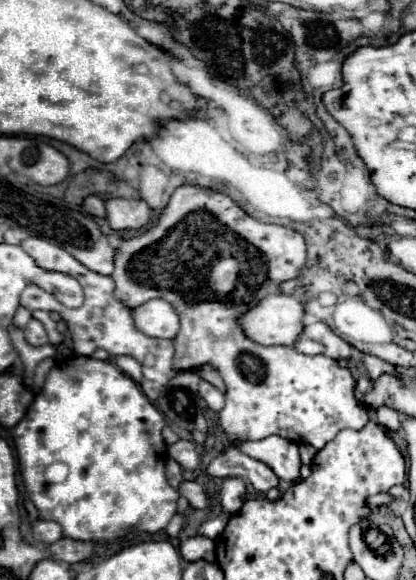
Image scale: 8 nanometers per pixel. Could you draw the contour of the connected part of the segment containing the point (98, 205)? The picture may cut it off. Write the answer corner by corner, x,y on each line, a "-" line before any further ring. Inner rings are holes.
94,195
86,197
86,201
84,201
84,209
86,209
86,213
90,213
92,217
106,217
104,199
100,199
100,197
94,197

